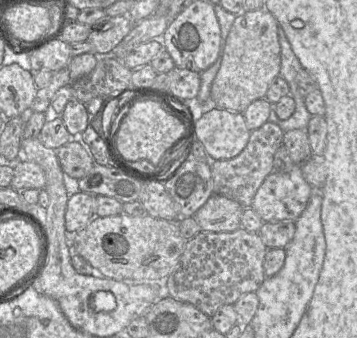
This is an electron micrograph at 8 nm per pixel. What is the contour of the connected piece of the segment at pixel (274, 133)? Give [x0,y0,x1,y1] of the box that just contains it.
[211,122,285,209]

